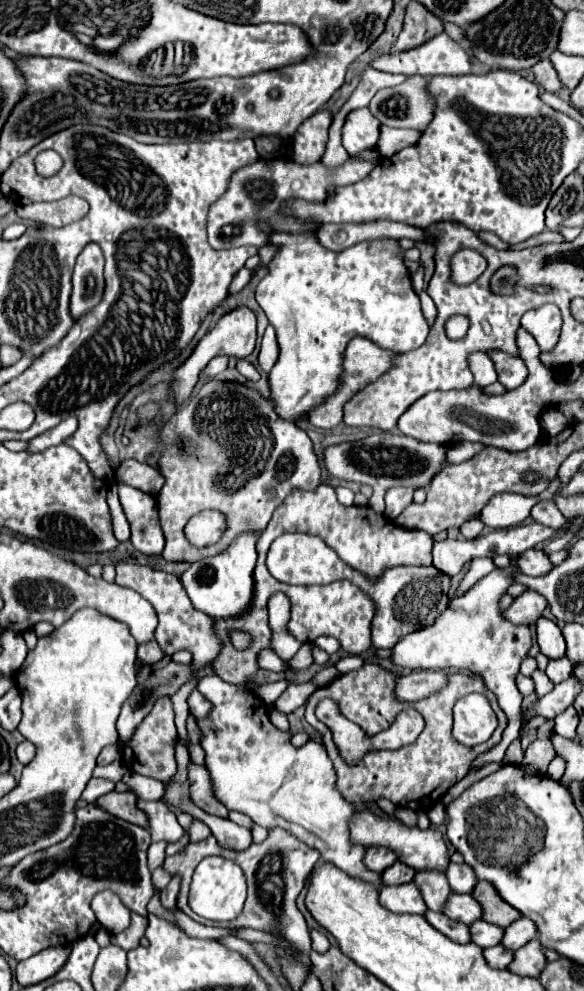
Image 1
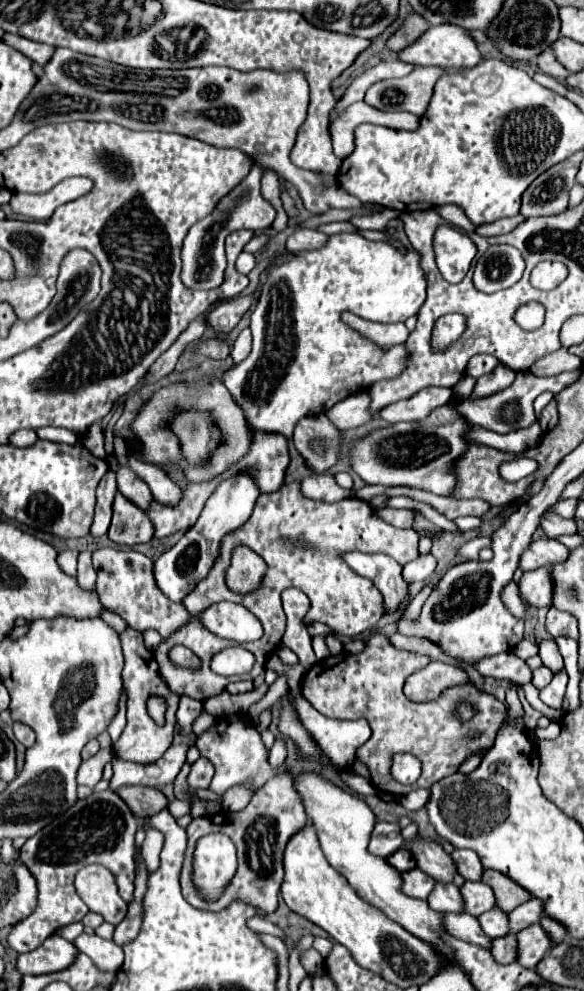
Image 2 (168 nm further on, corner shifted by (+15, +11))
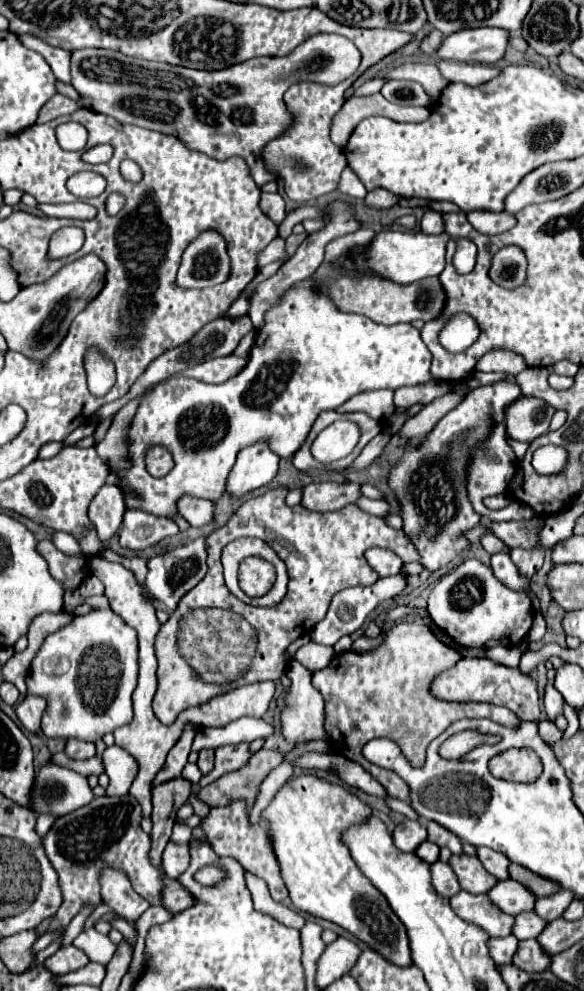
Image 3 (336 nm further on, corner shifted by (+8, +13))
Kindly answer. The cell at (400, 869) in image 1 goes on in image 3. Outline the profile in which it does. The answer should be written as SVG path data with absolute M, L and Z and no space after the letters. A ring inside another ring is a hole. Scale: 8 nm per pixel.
M424 841L418 849L416 849L416 855L420 855L422 861L426 863L436 863L438 861L438 855L440 855L440 847L432 841Z

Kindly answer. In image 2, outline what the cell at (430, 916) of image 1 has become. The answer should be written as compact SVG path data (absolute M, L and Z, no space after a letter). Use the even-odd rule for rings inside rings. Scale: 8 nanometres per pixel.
M441 913L441 923L445 923L445 929L457 937L463 939L467 943L475 943L481 947L489 947L487 943L491 939L485 937L485 933L481 933L481 927L477 925L477 919L465 913Z

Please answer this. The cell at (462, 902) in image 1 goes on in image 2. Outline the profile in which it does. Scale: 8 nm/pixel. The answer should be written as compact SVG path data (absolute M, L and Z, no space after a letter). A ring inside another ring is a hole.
M465 881L461 887L459 887L459 893L463 897L463 913L469 913L473 917L489 911L495 907L495 901L493 901L493 891L483 885L483 883L471 883L471 881Z

